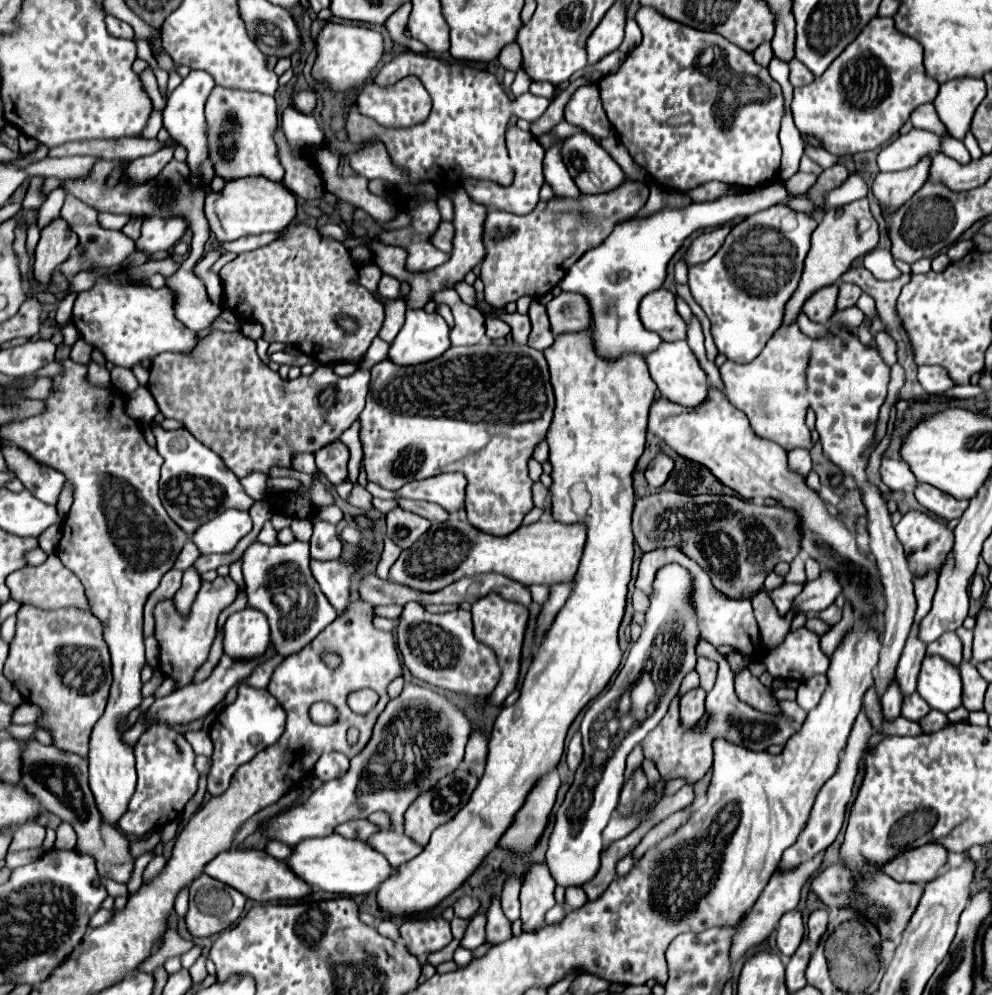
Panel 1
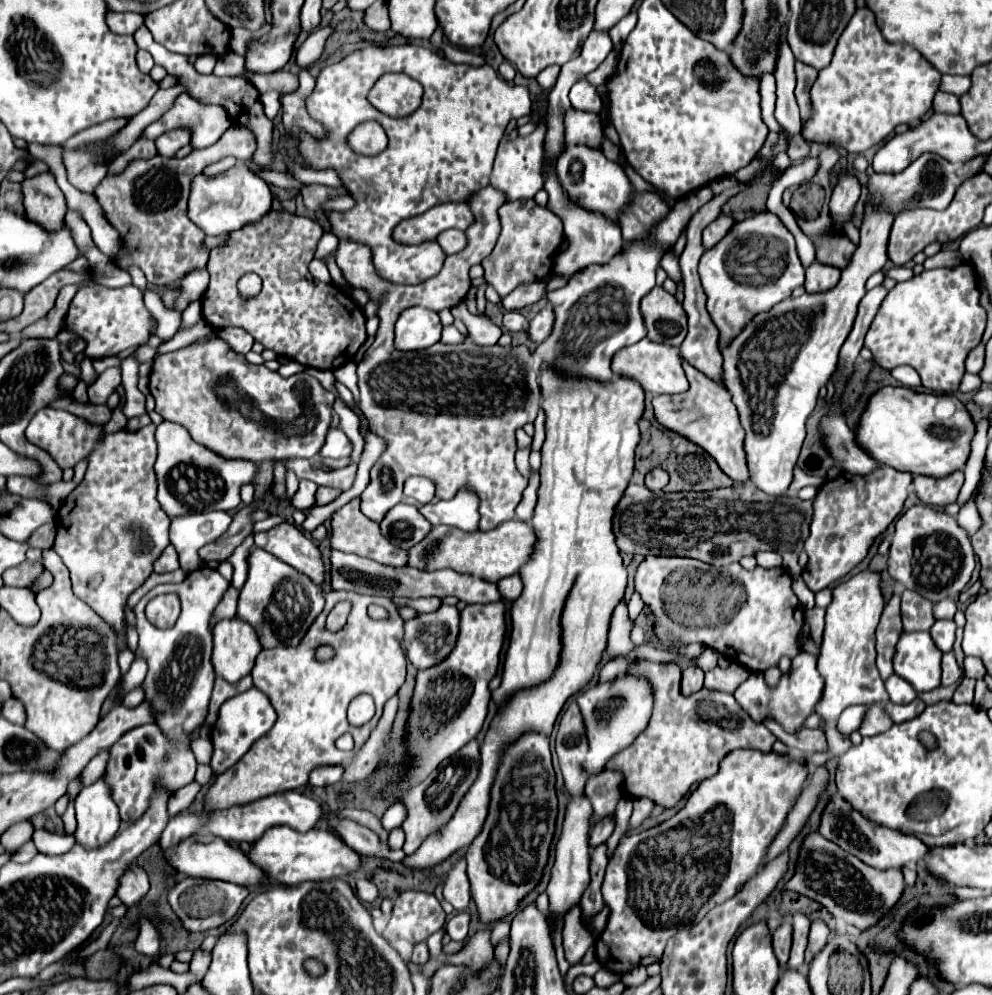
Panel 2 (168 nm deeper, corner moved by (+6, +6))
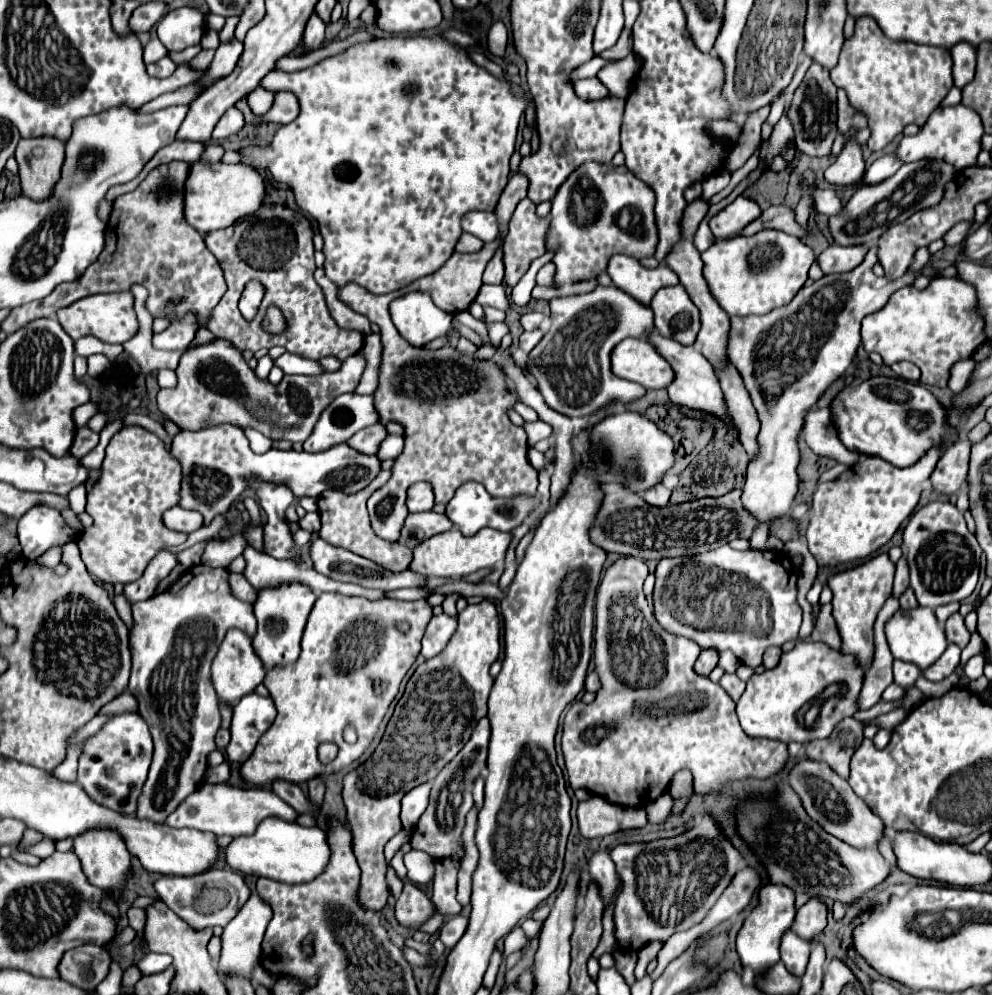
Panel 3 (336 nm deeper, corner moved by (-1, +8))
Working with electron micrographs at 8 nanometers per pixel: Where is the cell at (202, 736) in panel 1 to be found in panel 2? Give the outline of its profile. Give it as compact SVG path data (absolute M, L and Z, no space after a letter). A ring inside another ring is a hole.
M194 738L190 742L190 746L192 746L192 752L194 752L194 756L196 756L198 762L208 762L210 760L210 756L212 756L212 744L210 744L208 738Z

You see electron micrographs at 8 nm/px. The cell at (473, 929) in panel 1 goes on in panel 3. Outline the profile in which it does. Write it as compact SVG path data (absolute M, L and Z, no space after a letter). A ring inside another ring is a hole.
M461 914L451 916L451 918L441 926L439 940L451 950L451 948L459 942L459 938L463 936L465 928L467 928L467 918L465 918L465 916L461 916Z

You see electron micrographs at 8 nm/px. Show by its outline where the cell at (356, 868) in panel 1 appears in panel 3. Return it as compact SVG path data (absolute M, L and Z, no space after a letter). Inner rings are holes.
M267 818L255 834L233 838L225 848L225 860L231 870L241 874L253 874L257 878L271 878L287 884L301 884L317 878L329 862L329 844L323 828L307 828L299 824L287 824L287 820Z

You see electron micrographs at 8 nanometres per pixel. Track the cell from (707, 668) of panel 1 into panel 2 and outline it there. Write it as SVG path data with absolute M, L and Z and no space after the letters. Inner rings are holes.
M730 664L728 668L712 668L706 672L704 686L710 690L720 690L720 692L734 692L736 686L740 686L744 680L750 678L750 670L740 666L740 664Z

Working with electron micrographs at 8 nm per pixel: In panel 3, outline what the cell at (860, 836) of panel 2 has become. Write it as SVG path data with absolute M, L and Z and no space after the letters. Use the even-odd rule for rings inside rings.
M809 758L797 760L795 766L789 770L789 786L799 794L807 814L813 820L819 820L819 824L823 824L825 832L831 832L831 836L839 836L839 840L855 848L869 848L869 846L875 848L877 846L883 834L883 822L851 790L847 780L843 780L839 774L831 770L829 764L809 760Z

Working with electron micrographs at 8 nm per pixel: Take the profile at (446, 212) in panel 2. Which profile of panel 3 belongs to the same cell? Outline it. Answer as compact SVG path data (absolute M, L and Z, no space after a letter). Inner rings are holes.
M467 212L467 216L463 216L463 230L483 242L493 242L499 234L497 216L493 212Z

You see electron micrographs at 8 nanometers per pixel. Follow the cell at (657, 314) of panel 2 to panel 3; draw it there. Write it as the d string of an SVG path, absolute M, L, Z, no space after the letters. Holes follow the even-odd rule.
M681 284L661 288L653 300L653 324L661 336L693 344L699 332L699 310Z

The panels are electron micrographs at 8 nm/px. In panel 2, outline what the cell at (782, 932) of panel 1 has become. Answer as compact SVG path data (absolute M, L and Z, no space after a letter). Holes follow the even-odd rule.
M782 922L774 934L772 934L772 944L774 944L774 954L780 962L782 968L786 968L788 962L788 954L790 954L790 944L792 944L792 924L790 922Z

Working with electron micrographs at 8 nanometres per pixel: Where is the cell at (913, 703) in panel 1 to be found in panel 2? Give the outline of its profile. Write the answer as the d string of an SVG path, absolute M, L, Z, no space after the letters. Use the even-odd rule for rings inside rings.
M892 674L886 680L886 692L890 696L890 702L894 704L910 704L918 694L916 690L912 690L912 686L908 682L904 682L904 678Z

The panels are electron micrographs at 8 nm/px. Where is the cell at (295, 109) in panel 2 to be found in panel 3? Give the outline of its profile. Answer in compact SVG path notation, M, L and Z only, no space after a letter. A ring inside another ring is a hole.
M281 92L273 104L273 108L265 114L265 116L255 116L251 112L251 108L247 108L247 96L243 96L243 100L239 100L239 104L235 104L235 108L239 108L243 112L243 118L245 118L245 124L251 124L251 126L259 126L259 124L287 124L295 118L295 114L291 112L291 108L295 108L297 104L297 98L295 94L291 92Z

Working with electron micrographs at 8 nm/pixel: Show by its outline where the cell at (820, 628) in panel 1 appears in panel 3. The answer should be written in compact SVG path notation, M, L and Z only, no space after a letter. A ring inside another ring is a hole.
M821 604L819 614L817 614L817 622L813 626L813 632L807 638L803 638L803 640L805 642L819 640L819 642L829 644L833 650L841 648L841 636L839 636L835 618L831 616L831 604Z

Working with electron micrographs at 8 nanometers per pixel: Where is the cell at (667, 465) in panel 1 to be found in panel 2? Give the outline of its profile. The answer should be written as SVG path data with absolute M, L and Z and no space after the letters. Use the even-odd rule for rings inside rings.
M656 466L656 468L652 468L648 474L646 474L646 486L650 488L650 490L662 490L664 486L668 484L668 472L666 470L662 470L660 466Z

